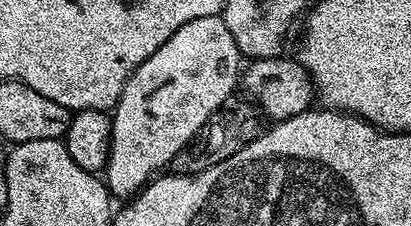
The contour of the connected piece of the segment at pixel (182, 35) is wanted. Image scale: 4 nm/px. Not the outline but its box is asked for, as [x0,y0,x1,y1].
[106,16,242,198]

